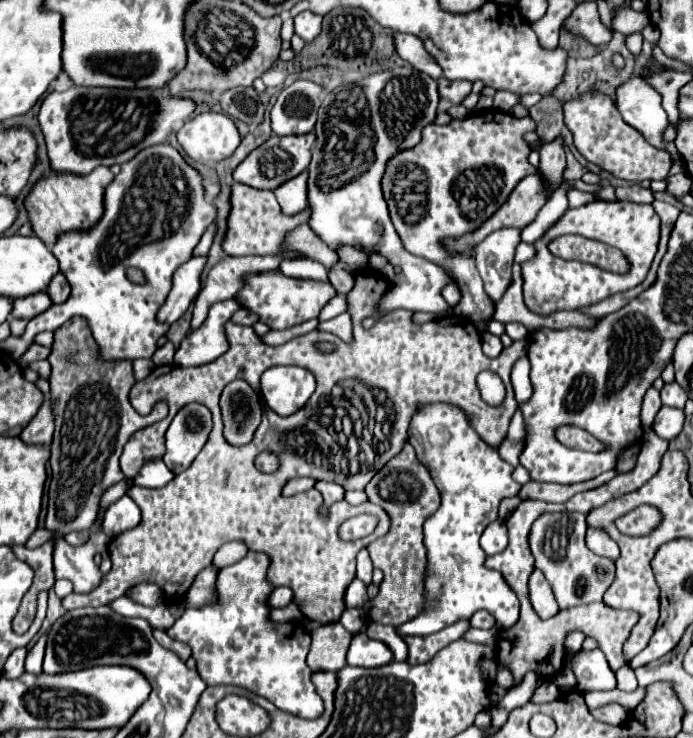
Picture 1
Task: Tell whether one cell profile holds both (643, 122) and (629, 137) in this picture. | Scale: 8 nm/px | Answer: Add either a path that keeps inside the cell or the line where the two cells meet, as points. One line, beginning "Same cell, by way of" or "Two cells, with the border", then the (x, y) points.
Two cells, with the border (615, 100), (617, 109), (624, 122), (636, 128), (652, 146), (667, 150), (673, 161)

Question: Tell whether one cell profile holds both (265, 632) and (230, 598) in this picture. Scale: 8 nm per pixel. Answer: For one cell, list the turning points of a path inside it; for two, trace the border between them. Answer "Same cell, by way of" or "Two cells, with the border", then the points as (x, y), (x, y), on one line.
Same cell, by way of (250, 613)

